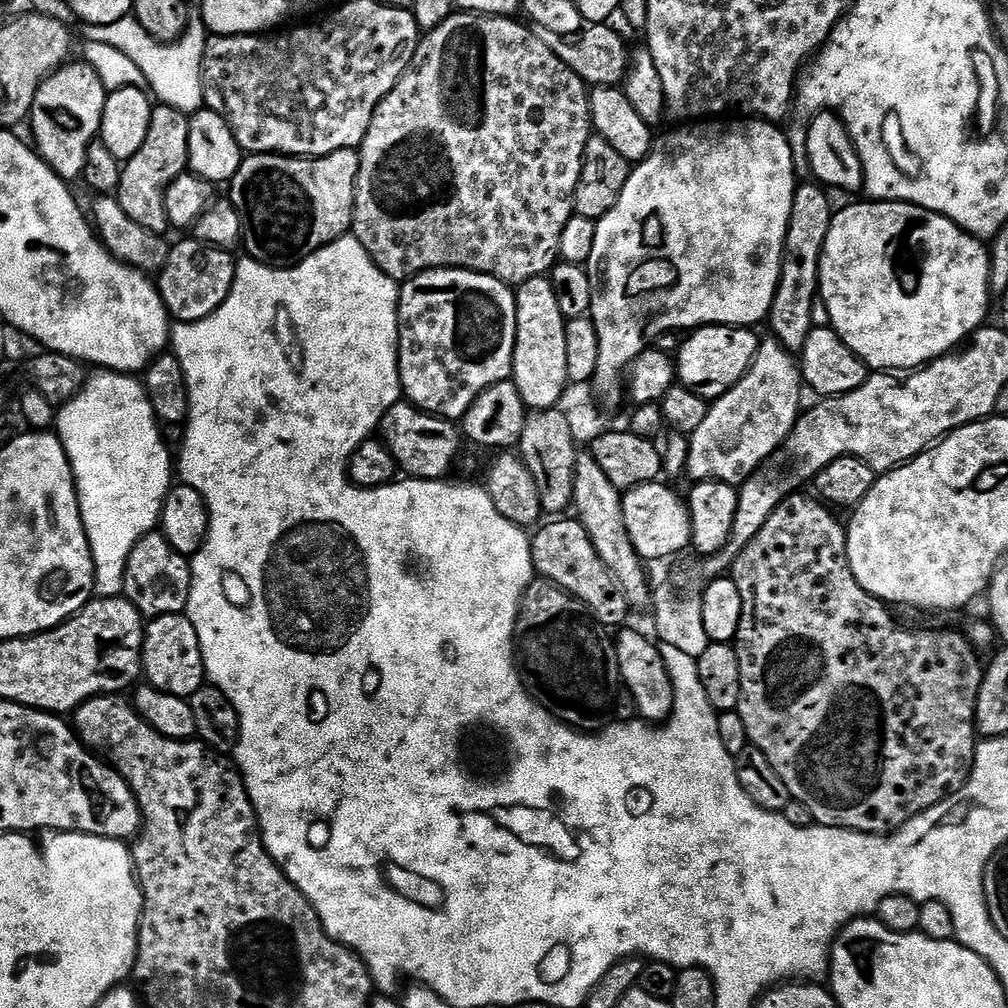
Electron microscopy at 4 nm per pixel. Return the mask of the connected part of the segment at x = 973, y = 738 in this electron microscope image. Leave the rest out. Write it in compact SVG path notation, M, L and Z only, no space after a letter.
M804 494L787 496L780 503L778 510L774 510L774 514L770 514L770 522L766 522L766 526L762 526L762 530L758 530L754 542L750 542L746 546L746 550L742 550L742 554L738 554L738 558L732 563L730 569L730 579L736 583L738 590L742 593L742 622L738 626L738 634L734 641L734 647L738 654L738 666L742 670L742 694L738 698L736 711L740 713L751 747L762 750L762 754L766 754L766 758L770 758L770 766L774 766L774 770L778 770L778 775L782 778L782 782L786 782L792 799L802 802L802 806L806 806L806 810L810 810L812 819L817 825L826 828L851 828L854 832L878 832L881 834L895 832L897 828L901 828L903 824L910 822L918 814L930 810L930 806L942 802L953 792L957 792L968 781L968 776L972 773L972 767L976 761L976 745L978 743L976 703L980 687L984 681L985 665L980 664L981 653L973 648L971 639L967 635L955 636L952 632L911 632L910 629L903 628L892 617L893 609L889 605L885 604L883 600L879 600L878 597L870 595L866 590L862 590L862 586L858 586L848 561L848 529L842 522L840 524L835 516L837 513L829 505L817 499L815 495L800 495Z

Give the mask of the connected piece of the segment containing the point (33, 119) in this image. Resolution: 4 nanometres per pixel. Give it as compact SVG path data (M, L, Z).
M75 62L63 64L44 79L42 86L38 86L30 117L32 136L36 139L34 147L64 180L75 182L83 177L86 154L100 135L108 93L103 78L90 65Z

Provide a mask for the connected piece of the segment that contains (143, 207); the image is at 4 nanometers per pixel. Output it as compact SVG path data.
M157 103L152 109L150 130L146 134L146 142L134 158L123 161L122 182L120 189L114 194L120 201L122 210L138 222L138 226L146 226L146 230L161 234L169 231L168 214L164 195L166 190L183 172L189 171L188 155L190 154L189 113L174 110L174 106Z

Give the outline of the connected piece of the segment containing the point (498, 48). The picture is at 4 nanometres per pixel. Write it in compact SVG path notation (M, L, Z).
M457 11L450 18L446 18L446 22L442 22L442 26L438 26L433 32L423 33L418 50L406 70L406 74L402 74L398 86L394 86L394 90L390 90L390 94L386 94L386 98L382 98L378 110L374 110L374 118L370 122L370 130L366 130L366 138L360 143L358 149L360 153L360 173L356 179L356 205L352 211L351 231L358 238L358 242L362 242L362 246L366 246L370 258L374 258L376 265L390 279L397 282L403 282L409 276L417 276L419 272L429 272L435 268L465 268L471 272L481 272L487 276L498 278L503 284L509 286L519 286L522 282L526 282L535 276L548 276L552 268L561 259L560 243L562 242L562 234L566 229L566 224L570 222L574 215L576 187L578 186L578 178L582 174L584 151L588 141L594 135L589 93L589 85L585 84L583 78L578 74L574 74L574 70L570 70L570 66L566 66L566 62L562 62L562 58L558 58L558 54L554 54L554 50L550 50L550 46L546 46L546 42L542 42L542 38L538 38L531 27L528 26L527 28L526 25L519 24L516 18L507 16L485 16L482 12Z

